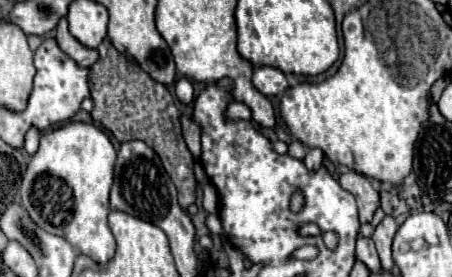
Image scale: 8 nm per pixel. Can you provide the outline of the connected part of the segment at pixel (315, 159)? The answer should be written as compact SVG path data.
M310 149L306 153L306 157L304 157L304 165L308 167L310 173L314 173L314 171L318 171L322 167L322 159L324 159L324 155L322 155L320 149Z

